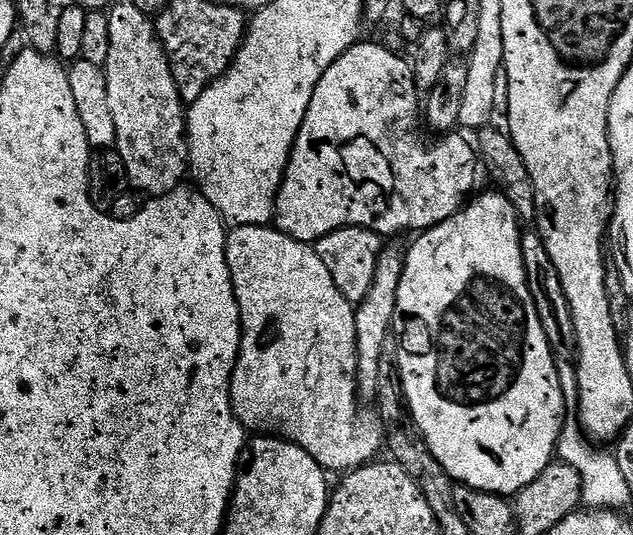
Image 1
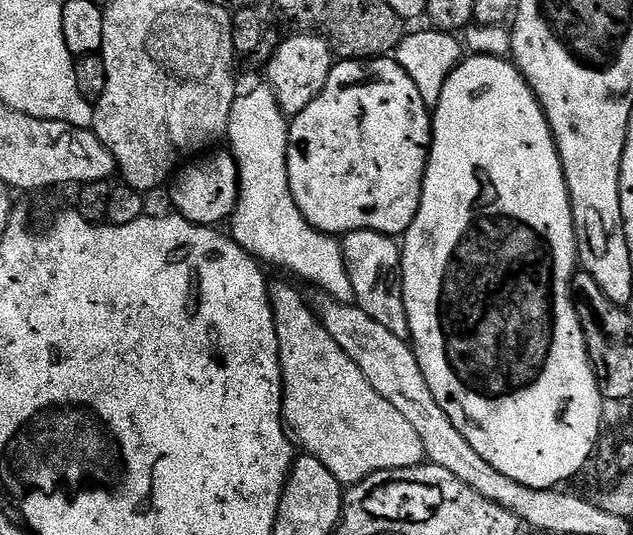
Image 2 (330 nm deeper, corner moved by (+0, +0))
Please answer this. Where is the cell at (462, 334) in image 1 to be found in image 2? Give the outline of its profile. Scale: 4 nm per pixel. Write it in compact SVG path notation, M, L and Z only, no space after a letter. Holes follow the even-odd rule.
M469 55L461 59L460 65L446 78L446 86L442 86L442 98L438 98L438 106L432 112L432 148L428 152L428 165L424 175L424 185L422 186L422 198L418 206L418 214L414 222L409 226L408 231L402 237L402 255L404 258L404 301L406 302L406 318L408 319L408 335L412 350L418 358L418 366L422 370L422 378L426 378L426 386L430 386L430 394L434 394L434 402L442 406L446 418L458 426L458 434L498 470L498 474L506 474L506 478L514 478L514 482L520 482L522 486L531 488L551 488L559 489L563 480L568 480L571 476L576 476L584 467L589 467L596 451L596 443L602 433L600 419L604 416L606 401L598 390L596 381L596 371L592 369L592 359L588 357L588 343L584 337L584 328L580 325L580 316L576 312L577 301L572 300L572 275L578 272L578 245L576 242L576 223L572 217L572 197L568 194L566 178L564 177L564 163L560 161L560 155L556 149L556 138L548 125L548 117L544 115L540 99L532 93L532 86L526 82L526 78L519 72L515 63L511 59L502 56L474 56Z

